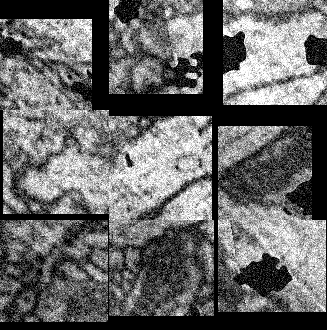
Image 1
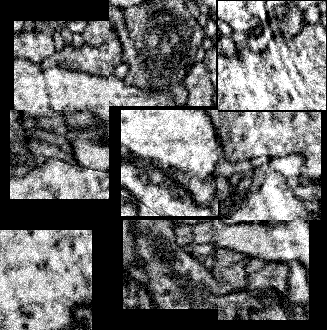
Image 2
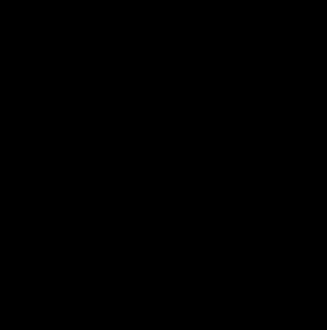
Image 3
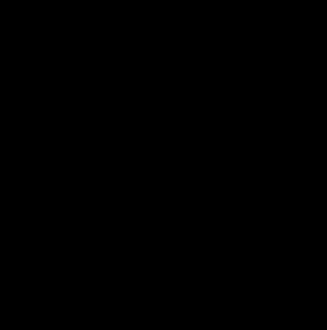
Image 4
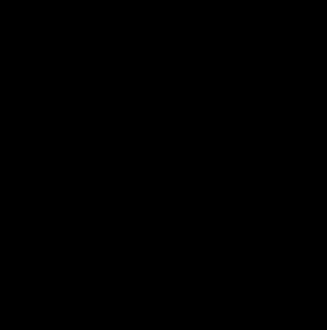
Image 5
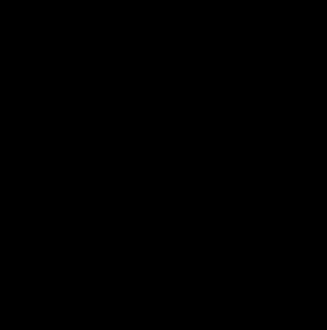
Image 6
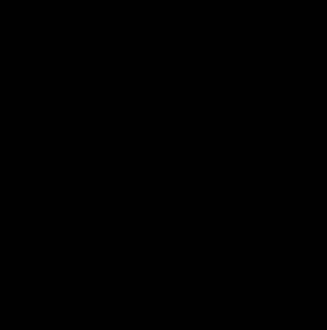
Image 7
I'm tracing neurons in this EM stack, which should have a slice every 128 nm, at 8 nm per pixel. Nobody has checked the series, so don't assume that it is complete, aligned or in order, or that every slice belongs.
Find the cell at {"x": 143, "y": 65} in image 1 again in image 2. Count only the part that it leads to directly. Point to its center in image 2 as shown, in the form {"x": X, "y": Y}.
{"x": 200, "y": 94}

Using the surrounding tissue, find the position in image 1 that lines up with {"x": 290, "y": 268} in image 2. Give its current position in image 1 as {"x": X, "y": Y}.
{"x": 48, "y": 294}

